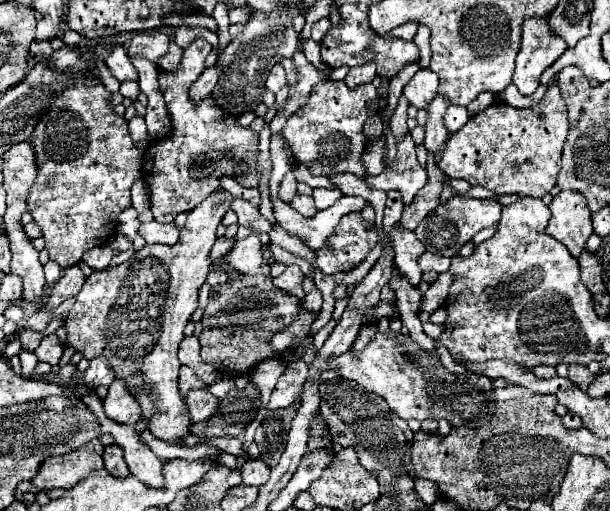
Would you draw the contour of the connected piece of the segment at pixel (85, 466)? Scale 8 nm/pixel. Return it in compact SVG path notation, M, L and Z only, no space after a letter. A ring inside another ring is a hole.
M98 438L90 440L86 446L78 450L70 450L64 456L52 456L50 462L42 462L38 474L30 480L38 490L54 490L54 488L74 488L80 480L90 476L92 472L104 468L102 462L104 446Z

